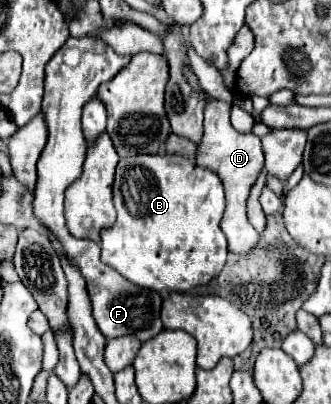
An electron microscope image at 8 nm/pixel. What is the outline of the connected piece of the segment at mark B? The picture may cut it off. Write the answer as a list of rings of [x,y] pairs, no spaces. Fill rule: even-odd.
[[[131,155],[129,159],[121,159],[117,163],[117,171],[115,171],[115,183],[113,183],[113,203],[117,209],[117,221],[113,223],[113,227],[107,227],[105,231],[101,231],[101,261],[107,263],[109,267],[113,267],[115,271],[119,271],[125,279],[129,279],[131,283],[143,287],[143,289],[153,289],[153,291],[189,291],[193,287],[199,285],[207,285],[213,277],[217,277],[225,265],[227,259],[227,239],[219,227],[223,209],[225,209],[225,199],[223,199],[223,187],[221,187],[221,179],[217,179],[217,175],[213,175],[213,171],[207,171],[205,167],[199,167],[193,159],[185,159],[181,155]]]

